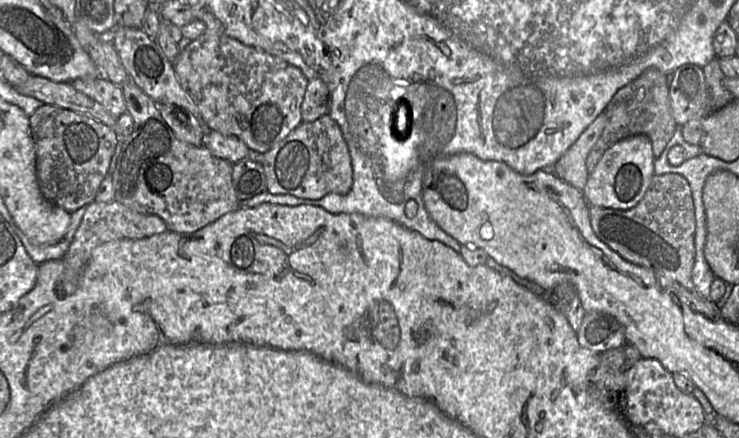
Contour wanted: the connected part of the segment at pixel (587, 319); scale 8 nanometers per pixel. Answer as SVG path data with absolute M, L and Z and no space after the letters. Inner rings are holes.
M596 311L585 313L577 338L580 346L597 354L626 344L624 327L620 322L610 314Z

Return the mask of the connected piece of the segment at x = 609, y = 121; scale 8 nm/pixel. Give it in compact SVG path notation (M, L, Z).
M649 68L614 95L606 110L602 113L606 115L605 128L586 160L588 176L610 147L632 136L647 136L652 144L654 158L661 156L666 145L673 137L677 126L670 105L669 78L670 76L656 68Z

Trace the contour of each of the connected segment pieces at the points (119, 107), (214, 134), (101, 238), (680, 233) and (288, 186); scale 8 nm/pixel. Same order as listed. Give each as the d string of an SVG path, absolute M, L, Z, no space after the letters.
M103 75L95 79L78 78L71 84L76 90L101 104L115 118L126 112L122 88Z
M207 130L202 138L205 146L214 156L235 164L249 155L247 145L234 135L224 135L215 130Z
M115 200L110 203L93 201L87 206L73 241L64 256L77 257L81 258L82 261L88 261L92 250L104 243L120 239L139 240L164 233L167 230L165 222L156 215L140 214Z
M654 175L642 200L629 210L590 206L590 222L596 236L624 260L650 269L663 288L672 290L707 319L722 319L716 303L703 298L692 282L695 214L691 189L683 176Z
M329 115L301 123L286 138L264 153L267 191L318 200L329 193L346 195L352 188L353 168L341 128Z

